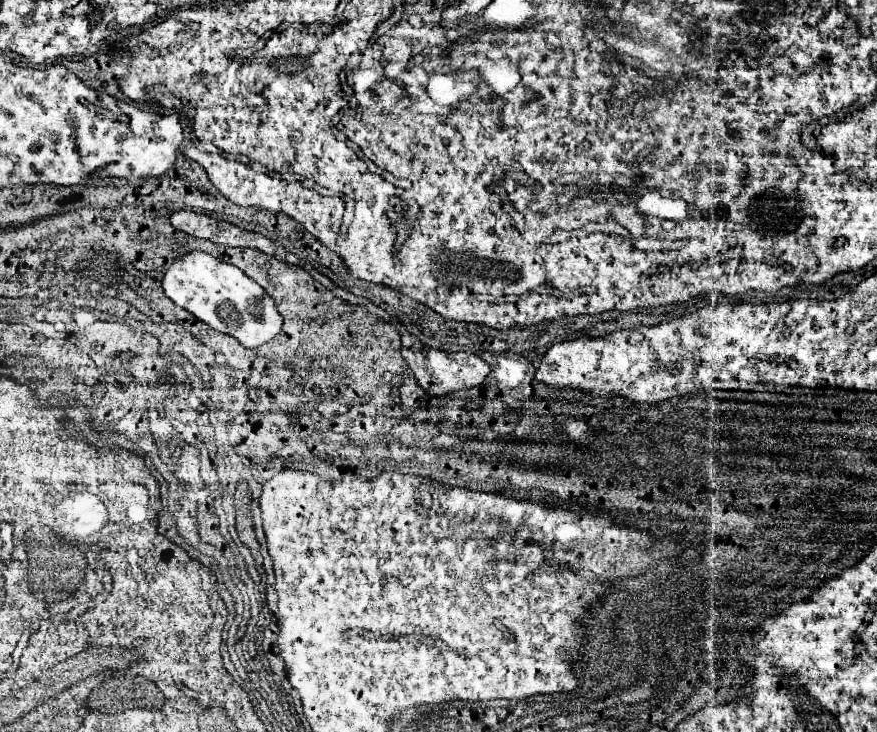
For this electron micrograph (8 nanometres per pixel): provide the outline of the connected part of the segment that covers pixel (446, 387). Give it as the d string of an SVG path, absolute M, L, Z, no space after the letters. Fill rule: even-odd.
M399 329L399 333L401 333L401 357L405 359L405 363L413 371L417 383L433 397L443 397L449 393L457 393L461 389L479 387L491 371L491 367L475 353L469 353L469 351L447 353L447 351L437 351L437 349L419 351L419 341L413 335L409 335L403 329Z

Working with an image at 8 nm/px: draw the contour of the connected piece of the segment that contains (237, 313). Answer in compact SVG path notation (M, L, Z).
M189 253L175 259L163 277L163 291L177 307L211 325L217 333L235 337L247 349L255 349L281 333L283 317L261 285L237 267L227 265L207 253Z

